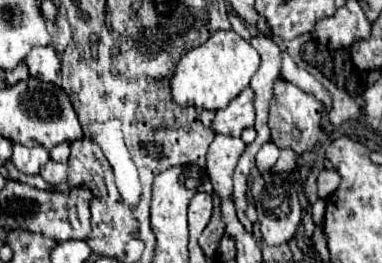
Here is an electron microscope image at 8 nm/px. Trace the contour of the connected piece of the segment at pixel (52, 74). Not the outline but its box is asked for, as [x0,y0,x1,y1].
[25,47,61,83]

